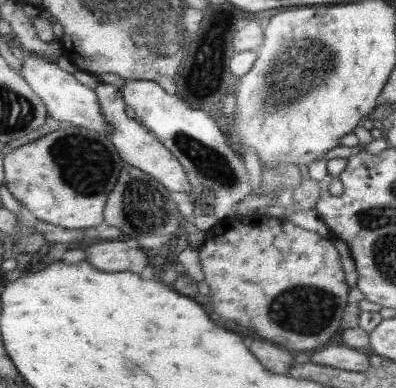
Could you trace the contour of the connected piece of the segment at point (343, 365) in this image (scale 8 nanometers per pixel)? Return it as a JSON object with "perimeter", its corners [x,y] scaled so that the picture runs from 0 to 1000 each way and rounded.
{"perimeter":[[[871,889],[801,899],[780,920],[790,938],[821,938],[836,948],[866,954],[919,956],[929,946],[929,918],[912,902],[889,899]]]}

